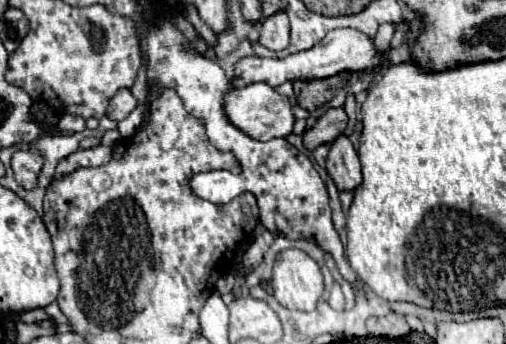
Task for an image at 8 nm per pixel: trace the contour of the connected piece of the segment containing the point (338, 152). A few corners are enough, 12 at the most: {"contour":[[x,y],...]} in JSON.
{"contour":[[346,134],[330,144],[326,170],[338,190],[362,182],[358,152]]}

